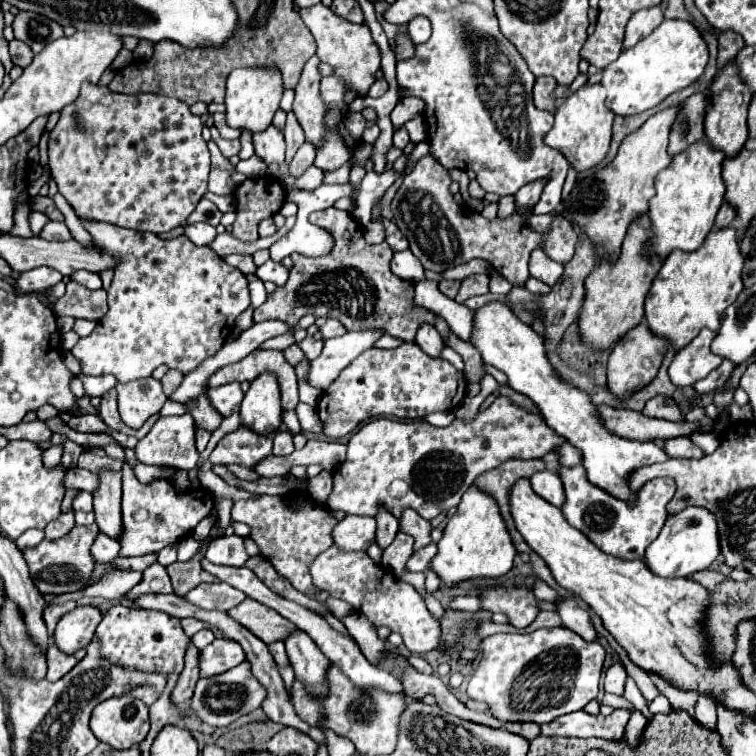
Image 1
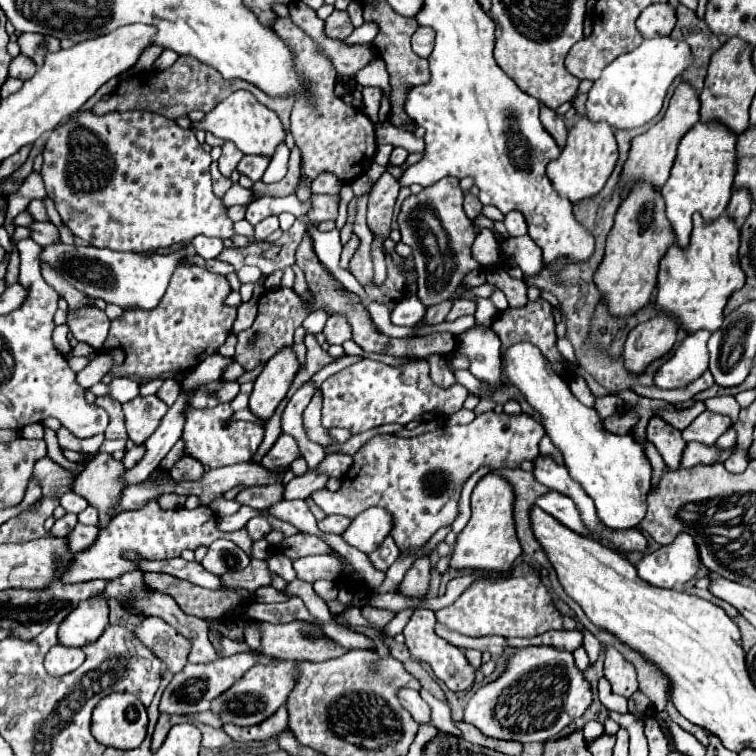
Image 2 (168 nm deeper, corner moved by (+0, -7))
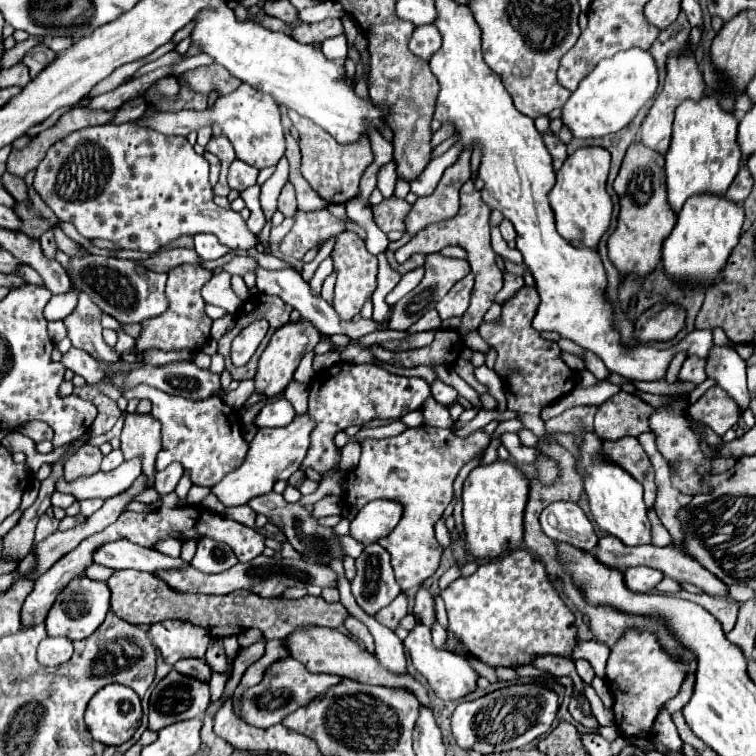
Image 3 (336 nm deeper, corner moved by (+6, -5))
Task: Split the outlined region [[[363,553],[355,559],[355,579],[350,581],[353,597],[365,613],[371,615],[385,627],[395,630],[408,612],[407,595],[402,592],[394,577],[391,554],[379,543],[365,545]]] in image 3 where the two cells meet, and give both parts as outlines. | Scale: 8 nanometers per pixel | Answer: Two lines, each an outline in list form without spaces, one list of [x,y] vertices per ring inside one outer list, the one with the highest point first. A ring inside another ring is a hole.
[[[379,543],[365,545],[363,553],[355,559],[355,579],[350,581],[353,597],[359,607],[369,615],[375,615],[377,611],[389,605],[395,597],[402,592],[394,577],[394,569],[391,566],[391,554]]]
[[[400,592],[394,601],[383,609],[377,611],[375,615],[372,615],[377,622],[381,623],[385,627],[395,630],[398,627],[399,620],[401,620],[408,612],[408,597],[404,592]]]

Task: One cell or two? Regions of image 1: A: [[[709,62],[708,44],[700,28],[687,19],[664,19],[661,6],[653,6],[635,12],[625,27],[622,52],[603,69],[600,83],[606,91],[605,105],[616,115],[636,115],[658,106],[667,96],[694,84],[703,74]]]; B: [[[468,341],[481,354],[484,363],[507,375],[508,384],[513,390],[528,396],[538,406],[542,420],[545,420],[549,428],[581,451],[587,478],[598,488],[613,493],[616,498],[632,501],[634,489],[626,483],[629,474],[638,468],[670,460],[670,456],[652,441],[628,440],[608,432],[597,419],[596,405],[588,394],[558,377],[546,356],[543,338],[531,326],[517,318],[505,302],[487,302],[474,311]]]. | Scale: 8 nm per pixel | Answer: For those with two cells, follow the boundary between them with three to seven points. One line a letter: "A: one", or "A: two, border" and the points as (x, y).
A: two, border (664, 19), (634, 45), (622, 51)
B: one

